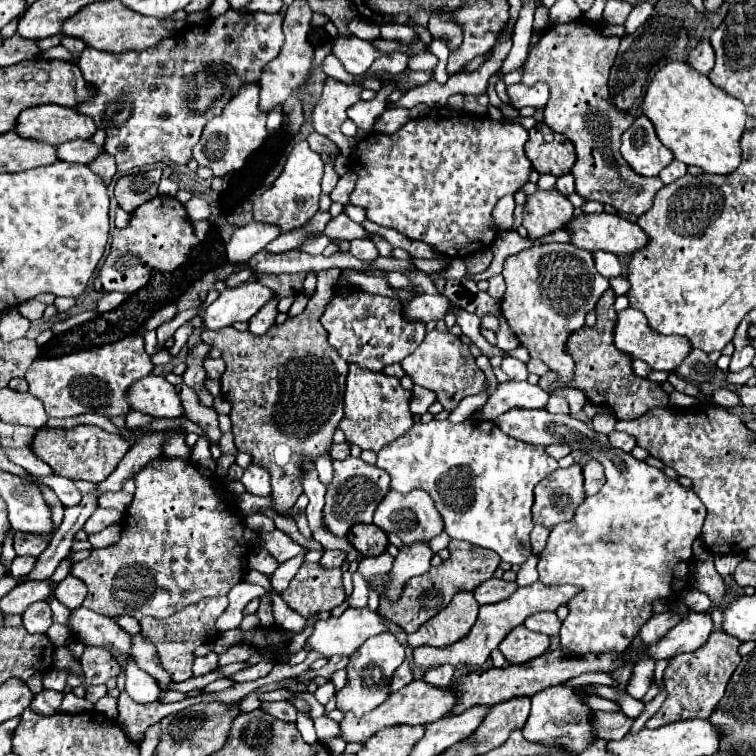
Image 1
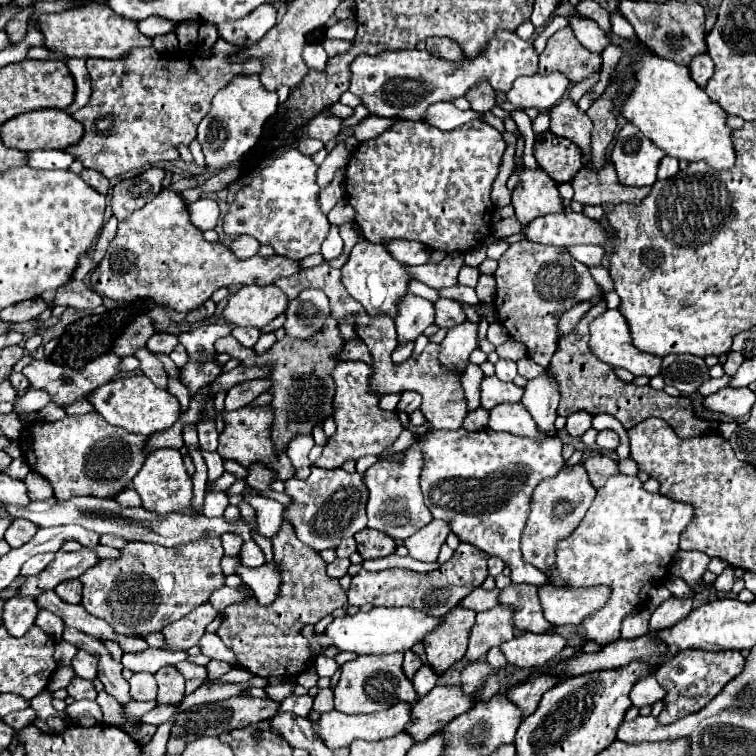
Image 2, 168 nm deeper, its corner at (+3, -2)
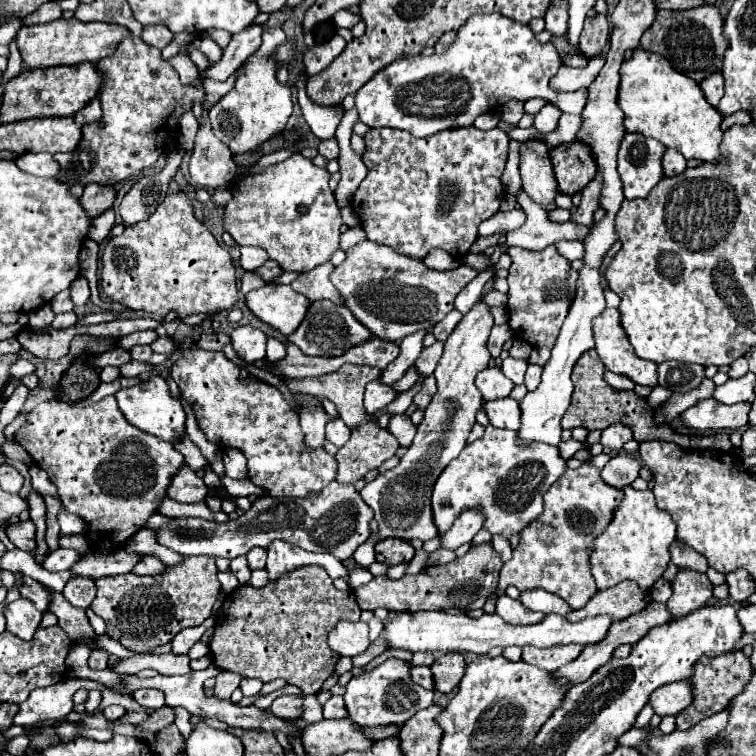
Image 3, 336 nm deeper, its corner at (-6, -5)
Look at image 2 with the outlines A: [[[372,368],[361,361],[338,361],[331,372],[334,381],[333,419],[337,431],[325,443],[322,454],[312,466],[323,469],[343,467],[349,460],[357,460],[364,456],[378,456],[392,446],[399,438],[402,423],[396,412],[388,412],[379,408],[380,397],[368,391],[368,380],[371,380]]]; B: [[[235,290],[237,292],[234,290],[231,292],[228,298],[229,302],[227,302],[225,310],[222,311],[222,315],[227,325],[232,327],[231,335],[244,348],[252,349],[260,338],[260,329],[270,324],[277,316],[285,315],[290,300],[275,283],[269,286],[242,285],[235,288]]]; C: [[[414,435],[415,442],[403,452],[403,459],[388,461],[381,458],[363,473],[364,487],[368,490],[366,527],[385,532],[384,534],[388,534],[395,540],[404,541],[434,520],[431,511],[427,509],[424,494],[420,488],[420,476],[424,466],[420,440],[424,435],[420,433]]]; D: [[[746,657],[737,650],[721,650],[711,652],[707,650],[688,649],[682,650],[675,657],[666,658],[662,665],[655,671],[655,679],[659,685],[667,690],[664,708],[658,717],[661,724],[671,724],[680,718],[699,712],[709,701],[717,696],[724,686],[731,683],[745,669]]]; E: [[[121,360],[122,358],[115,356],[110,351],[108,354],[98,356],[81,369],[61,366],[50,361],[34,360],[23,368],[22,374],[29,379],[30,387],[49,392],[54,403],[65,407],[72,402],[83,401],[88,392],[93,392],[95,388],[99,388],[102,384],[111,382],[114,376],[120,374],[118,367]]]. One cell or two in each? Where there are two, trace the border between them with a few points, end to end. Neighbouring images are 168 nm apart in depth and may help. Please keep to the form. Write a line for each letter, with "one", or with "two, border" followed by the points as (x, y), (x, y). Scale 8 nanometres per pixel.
A: one
B: two, border (231, 326), (233, 324), (250, 325), (259, 329)
C: one
D: one
E: one

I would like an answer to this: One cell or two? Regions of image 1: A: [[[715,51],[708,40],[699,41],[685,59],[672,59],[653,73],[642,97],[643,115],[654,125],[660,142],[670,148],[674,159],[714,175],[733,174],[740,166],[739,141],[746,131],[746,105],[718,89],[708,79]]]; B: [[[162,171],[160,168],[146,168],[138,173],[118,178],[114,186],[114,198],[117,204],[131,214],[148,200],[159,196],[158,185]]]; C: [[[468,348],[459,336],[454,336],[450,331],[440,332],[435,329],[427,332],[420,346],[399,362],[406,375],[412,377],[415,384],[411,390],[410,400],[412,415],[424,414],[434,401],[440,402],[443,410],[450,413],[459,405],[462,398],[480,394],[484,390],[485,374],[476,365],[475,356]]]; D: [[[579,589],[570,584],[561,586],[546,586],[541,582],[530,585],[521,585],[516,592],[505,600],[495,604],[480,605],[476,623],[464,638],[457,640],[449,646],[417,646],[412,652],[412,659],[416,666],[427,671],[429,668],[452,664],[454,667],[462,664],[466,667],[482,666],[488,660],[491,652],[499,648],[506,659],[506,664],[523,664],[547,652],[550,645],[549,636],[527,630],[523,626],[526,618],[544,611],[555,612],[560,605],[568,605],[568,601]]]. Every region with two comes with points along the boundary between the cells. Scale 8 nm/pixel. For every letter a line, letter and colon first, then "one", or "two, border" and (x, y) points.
A: two, border (684, 59), (699, 73), (706, 75)
B: one
C: two, border (415, 385), (429, 388), (435, 394), (437, 400)
D: two, border (522, 625), (514, 627), (499, 642), (498, 647)

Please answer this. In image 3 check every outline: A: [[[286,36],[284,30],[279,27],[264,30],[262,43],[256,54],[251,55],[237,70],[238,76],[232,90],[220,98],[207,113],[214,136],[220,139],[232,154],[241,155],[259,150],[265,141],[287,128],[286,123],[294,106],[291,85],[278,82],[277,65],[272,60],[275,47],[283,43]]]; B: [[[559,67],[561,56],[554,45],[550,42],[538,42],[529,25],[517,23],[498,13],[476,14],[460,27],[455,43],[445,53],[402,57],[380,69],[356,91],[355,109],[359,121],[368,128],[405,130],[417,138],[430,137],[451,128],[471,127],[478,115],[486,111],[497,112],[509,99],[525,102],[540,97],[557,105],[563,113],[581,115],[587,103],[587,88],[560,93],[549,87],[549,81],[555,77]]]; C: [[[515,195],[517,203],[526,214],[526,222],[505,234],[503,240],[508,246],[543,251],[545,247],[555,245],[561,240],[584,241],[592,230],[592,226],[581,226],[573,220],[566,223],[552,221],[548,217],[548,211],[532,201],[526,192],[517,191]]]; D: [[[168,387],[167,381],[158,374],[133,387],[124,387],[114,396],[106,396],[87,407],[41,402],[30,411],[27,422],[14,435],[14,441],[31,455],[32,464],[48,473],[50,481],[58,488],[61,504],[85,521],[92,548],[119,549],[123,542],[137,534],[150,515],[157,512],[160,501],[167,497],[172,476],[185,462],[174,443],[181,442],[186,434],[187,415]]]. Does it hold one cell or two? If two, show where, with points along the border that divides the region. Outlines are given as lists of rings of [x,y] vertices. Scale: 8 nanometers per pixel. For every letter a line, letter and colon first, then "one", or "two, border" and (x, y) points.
A: one
B: one
C: one
D: two, border (114, 396), (120, 413), (129, 422), (173, 444)

